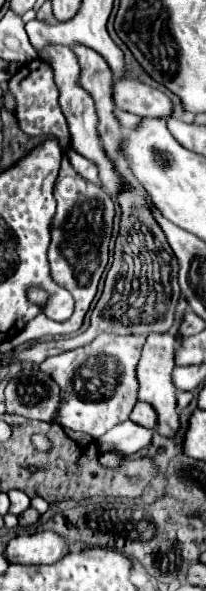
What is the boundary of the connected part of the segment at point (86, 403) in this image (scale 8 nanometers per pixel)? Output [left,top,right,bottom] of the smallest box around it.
[41,335,145,440]

